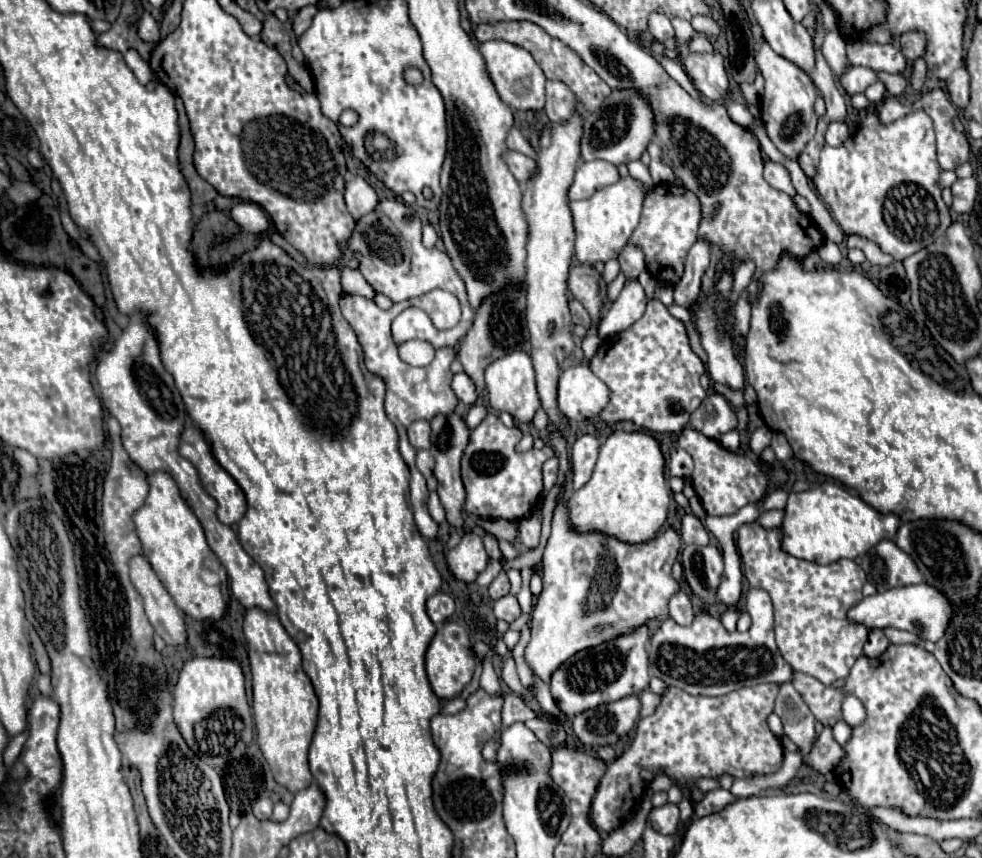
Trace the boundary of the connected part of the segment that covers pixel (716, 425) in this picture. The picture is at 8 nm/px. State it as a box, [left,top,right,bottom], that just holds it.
[688,392,738,442]

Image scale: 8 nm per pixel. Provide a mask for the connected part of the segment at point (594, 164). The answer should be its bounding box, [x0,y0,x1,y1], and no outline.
[568,160,620,200]

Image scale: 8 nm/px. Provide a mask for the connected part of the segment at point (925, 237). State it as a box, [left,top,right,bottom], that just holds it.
[814,110,950,260]

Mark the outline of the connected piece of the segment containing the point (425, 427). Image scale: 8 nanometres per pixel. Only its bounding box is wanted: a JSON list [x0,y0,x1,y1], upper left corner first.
[408,420,430,450]

